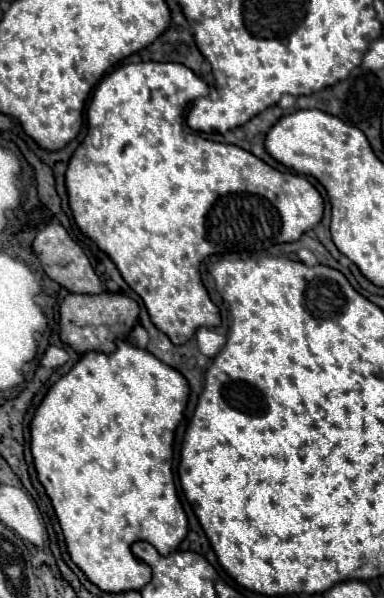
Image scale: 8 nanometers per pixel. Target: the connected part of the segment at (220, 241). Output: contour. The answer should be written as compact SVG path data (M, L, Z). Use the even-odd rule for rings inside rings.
M148 61L148 63L120 65L118 69L108 73L100 81L100 85L96 87L96 91L92 95L92 101L88 105L88 133L86 133L84 141L80 143L80 147L70 157L70 163L68 163L68 169L66 169L66 177L64 177L68 203L70 203L70 209L72 209L72 215L74 215L74 221L78 225L78 229L90 241L94 241L100 247L100 251L104 251L114 261L114 265L118 267L122 279L130 285L132 291L136 291L142 297L152 323L164 335L168 335L168 339L174 345L186 343L194 335L194 331L198 327L218 327L220 325L220 313L218 313L216 305L210 301L210 297L208 297L208 293L206 293L206 289L202 285L202 279L200 279L198 267L200 267L202 259L206 259L208 255L226 253L226 251L228 253L230 251L258 253L258 251L264 251L264 249L268 249L268 247L272 247L276 243L298 241L302 233L306 233L308 229L318 225L318 221L322 219L322 213L324 213L324 201L322 201L320 193L316 191L316 187L308 179L304 179L300 175L294 175L294 173L288 173L286 181L284 181L284 173L272 169L270 165L266 165L264 161L254 157L252 153L248 153L248 151L244 151L244 149L240 149L236 145L224 145L224 143L208 141L208 139L204 139L200 135L190 133L184 127L184 109L194 99L204 97L206 93L208 93L208 85L204 81L200 81L188 67L184 67L180 63L154 63L154 61Z

